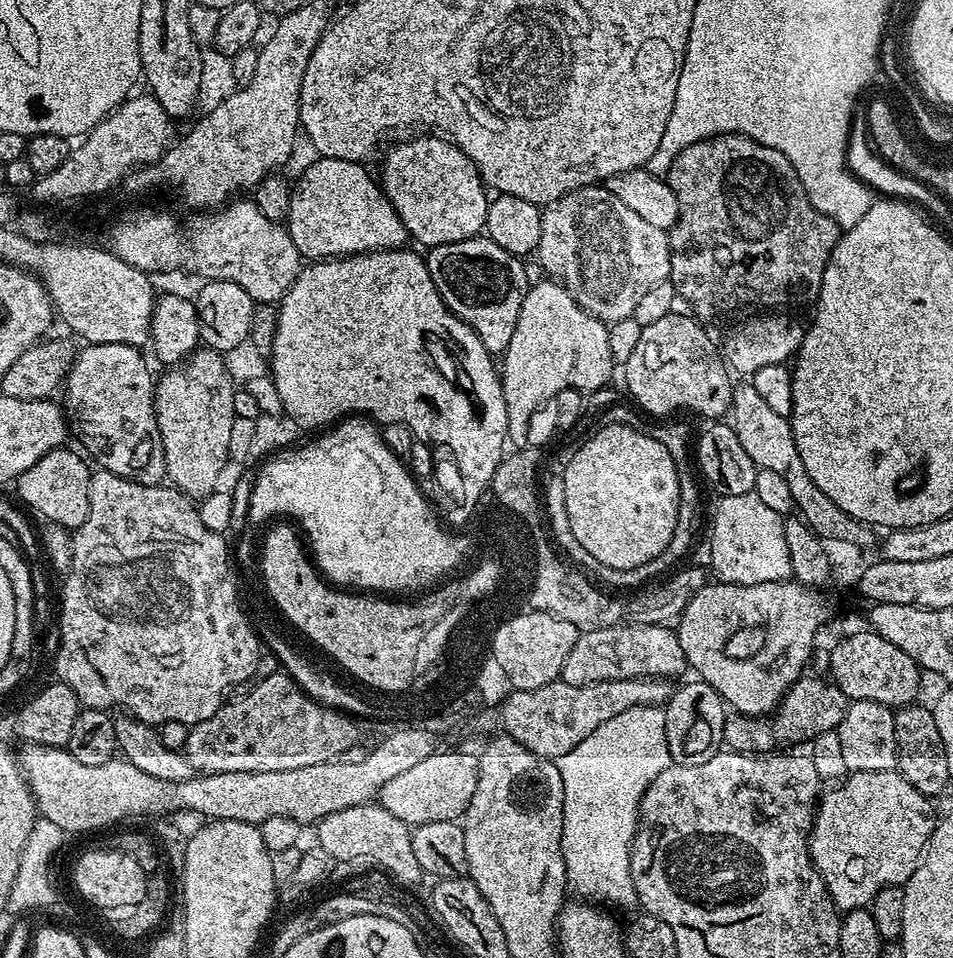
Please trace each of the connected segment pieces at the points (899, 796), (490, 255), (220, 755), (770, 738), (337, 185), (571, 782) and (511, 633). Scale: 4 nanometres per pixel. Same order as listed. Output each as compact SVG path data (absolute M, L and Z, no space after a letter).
M896 770L854 772L821 795L810 837L812 864L826 882L830 898L841 913L853 912L856 908L868 908L878 890L908 883L914 870L920 865L920 857L928 847L928 839L932 837L932 804L929 797L914 790L914 786L910 786L910 782L906 782L906 778Z
M484 234L429 248L426 259L430 278L451 312L472 327L488 352L502 354L506 351L514 326L518 326L522 298L526 298L530 287L525 261L511 256Z
M277 671L270 673L269 676L261 675L247 689L248 697L245 698L241 708L231 708L231 706L219 708L209 720L203 720L189 727L182 753L189 760L190 766L202 774L299 770L302 766L318 766L322 762L340 758L344 751L358 743L361 739L360 732L356 729L354 722L356 720L351 715L317 703L286 671Z
M805 674L792 684L781 700L778 711L767 717L735 715L725 719L723 736L729 751L745 755L768 754L800 742L810 742L815 736L839 728L850 701L839 687L815 674Z
M322 156L294 180L286 227L305 261L381 252L387 248L402 248L409 243L402 218L398 218L377 177L373 173L371 176L364 167L363 163L354 160Z
M634 706L634 710L626 710L626 714L618 714L618 718L610 718L610 722L602 722L594 734L586 738L586 742L578 742L574 750L570 750L565 756L561 756L559 761L560 773L562 774L562 786L564 787L564 821L562 822L562 858L566 862L566 874L568 875L568 888L576 891L577 897L588 902L595 902L600 906L612 906L617 904L620 908L628 908L631 904L637 903L636 891L632 885L632 875L630 874L630 858L628 853L632 850L632 840L636 837L636 826L640 818L640 799L646 794L650 782L662 774L672 764L672 755L666 744L666 718L663 707L657 706Z
M544 615L521 617L520 620L514 620L507 627L499 629L499 632L500 635L495 636L491 659L502 671L506 672L512 683L512 688L518 692L538 690L538 686L546 686L551 680L561 679L566 654L570 654L578 635L576 628L570 626L570 622L560 623L559 621L550 620Z

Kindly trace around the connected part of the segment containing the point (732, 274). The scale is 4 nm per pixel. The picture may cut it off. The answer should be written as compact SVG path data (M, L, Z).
M728 132L724 136L713 136L711 140L694 142L694 146L686 146L678 154L676 161L672 163L672 169L666 177L668 185L674 190L678 198L678 206L681 208L680 217L676 220L676 225L668 232L668 243L672 246L672 284L676 287L677 297L686 300L695 319L701 322L709 322L715 316L724 316L727 312L732 312L735 308L760 308L756 310L776 310L779 304L784 304L788 300L788 291L792 288L795 280L800 280L804 288L809 288L812 294L819 293L822 274L830 262L830 254L834 246L840 241L842 229L838 227L829 216L824 216L821 212L816 212L806 198L806 190L794 170L790 166L790 158L770 146L751 140L749 136L740 136L736 132Z

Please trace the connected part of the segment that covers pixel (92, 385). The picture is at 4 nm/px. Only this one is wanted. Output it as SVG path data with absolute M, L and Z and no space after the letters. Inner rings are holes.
M85 343L83 347L81 352L79 349L73 355L72 367L66 379L66 416L74 436L80 439L79 447L89 457L97 456L104 463L101 464L103 471L115 476L127 476L139 484L160 484L166 473L162 434L158 434L156 421L156 387L154 378L145 365L141 349L128 344Z

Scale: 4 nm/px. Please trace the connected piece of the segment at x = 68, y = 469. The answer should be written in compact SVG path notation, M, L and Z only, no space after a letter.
M68 446L53 448L38 458L38 462L23 472L14 484L14 489L20 495L19 503L29 513L37 512L40 520L58 522L58 526L69 530L80 528L90 514L90 478L93 469L88 468L89 461L79 451L76 452L71 452Z

